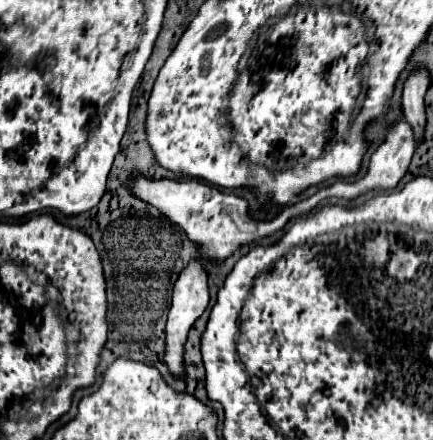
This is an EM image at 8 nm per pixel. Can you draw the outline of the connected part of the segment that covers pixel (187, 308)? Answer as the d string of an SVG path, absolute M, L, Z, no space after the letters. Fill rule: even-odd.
M191 261L185 271L181 271L175 287L173 287L173 303L167 317L167 353L165 363L171 367L171 373L181 377L183 375L183 343L187 339L189 327L195 323L197 317L205 311L209 303L209 289L207 289L207 273L199 261Z

